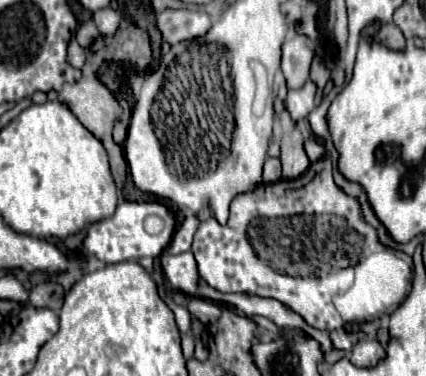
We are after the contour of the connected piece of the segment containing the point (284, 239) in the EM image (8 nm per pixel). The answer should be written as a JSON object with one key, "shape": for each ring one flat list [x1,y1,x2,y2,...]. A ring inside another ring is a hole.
{"shape":[[326,156,310,164,308,172,304,172,300,180,260,184,254,192,238,194,230,204,226,226,220,226,214,218,200,222,194,234,192,252,198,262,200,278,204,278,212,288,220,292,248,292,276,298,298,312,310,326,332,332,344,326,340,312,332,304,332,296,340,294,348,286,350,274,362,258,366,240,372,244,374,252,374,248,378,248,378,232,364,222,358,198,344,194,336,186,332,178,332,160]]}

